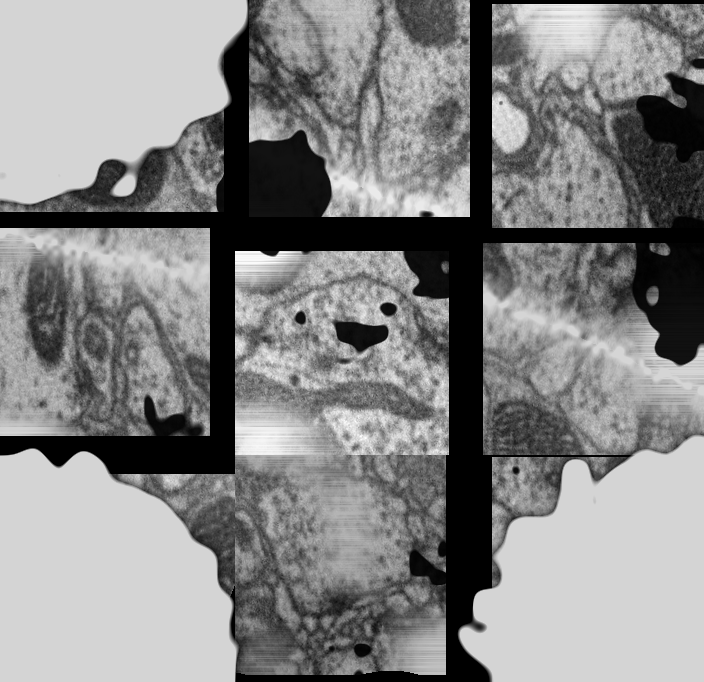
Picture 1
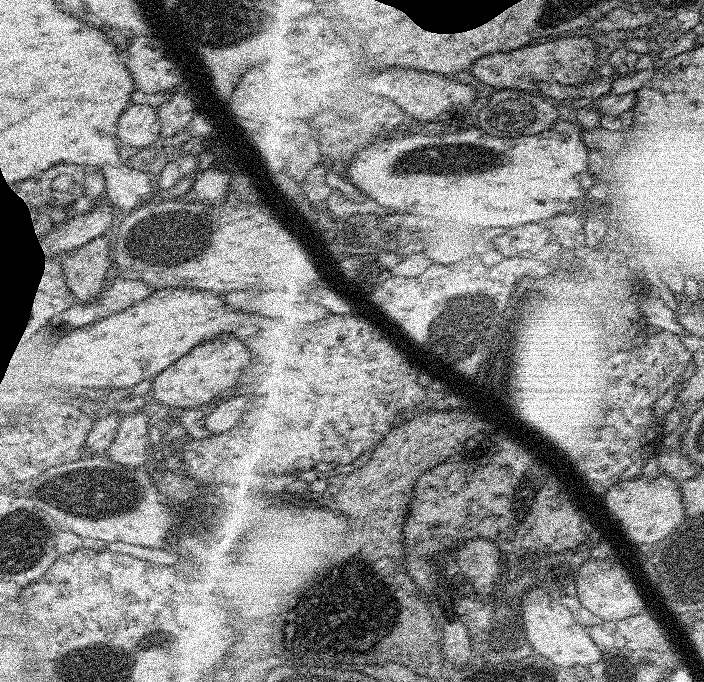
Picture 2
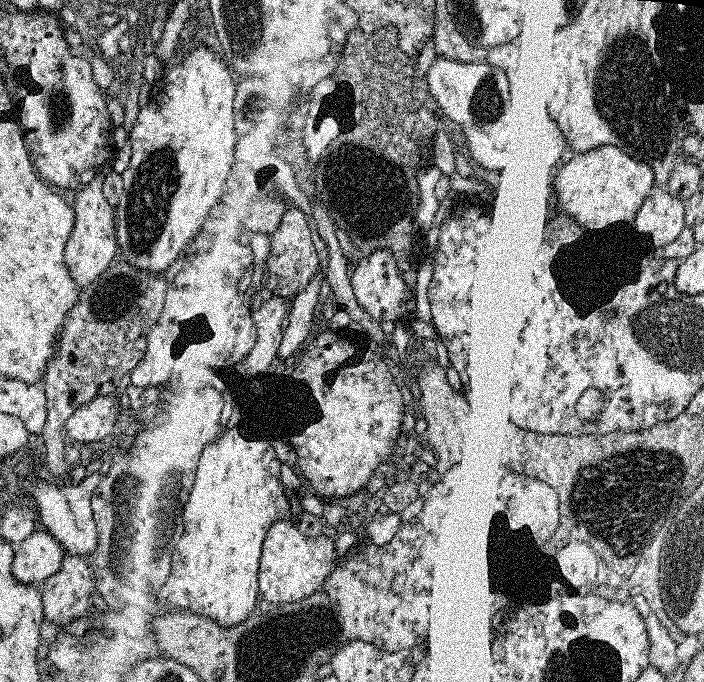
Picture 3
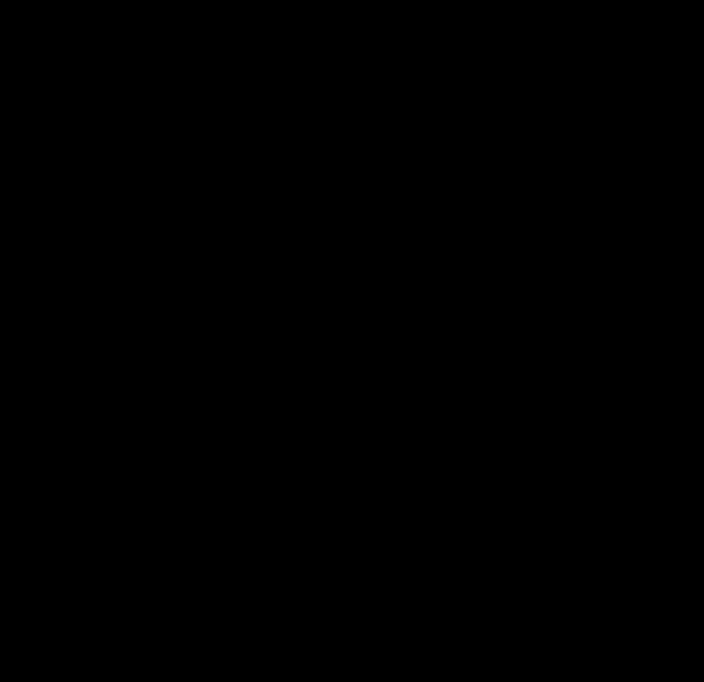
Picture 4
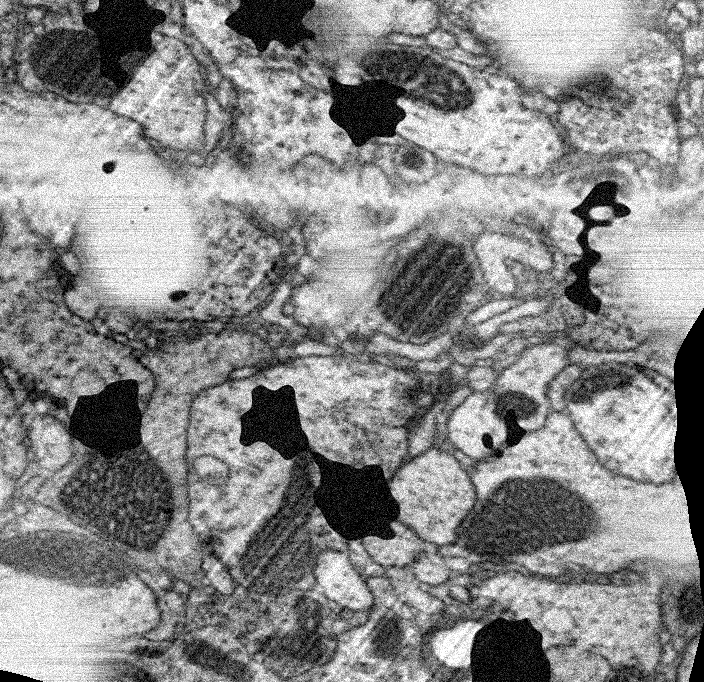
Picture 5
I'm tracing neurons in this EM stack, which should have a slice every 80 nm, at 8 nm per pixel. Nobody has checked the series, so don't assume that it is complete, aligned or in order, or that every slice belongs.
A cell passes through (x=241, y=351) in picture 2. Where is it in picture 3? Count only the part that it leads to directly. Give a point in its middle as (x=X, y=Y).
(x=292, y=565)

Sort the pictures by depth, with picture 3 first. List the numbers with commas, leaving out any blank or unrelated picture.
3, 5, 1, 2

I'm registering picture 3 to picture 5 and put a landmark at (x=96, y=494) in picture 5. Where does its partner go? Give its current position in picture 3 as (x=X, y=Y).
(x=619, y=519)

